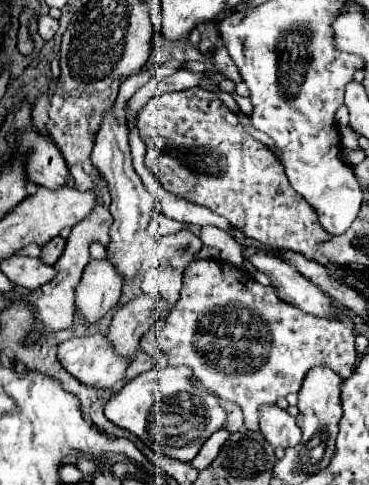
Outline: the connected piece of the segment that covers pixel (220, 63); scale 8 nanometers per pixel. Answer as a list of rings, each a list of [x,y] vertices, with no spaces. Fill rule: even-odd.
[[[218,46],[212,54],[212,60],[214,60],[214,66],[220,74],[226,74],[226,78],[230,78],[232,82],[240,82],[242,76],[238,74],[238,68],[234,66],[230,54],[226,54],[226,48],[224,46]]]

